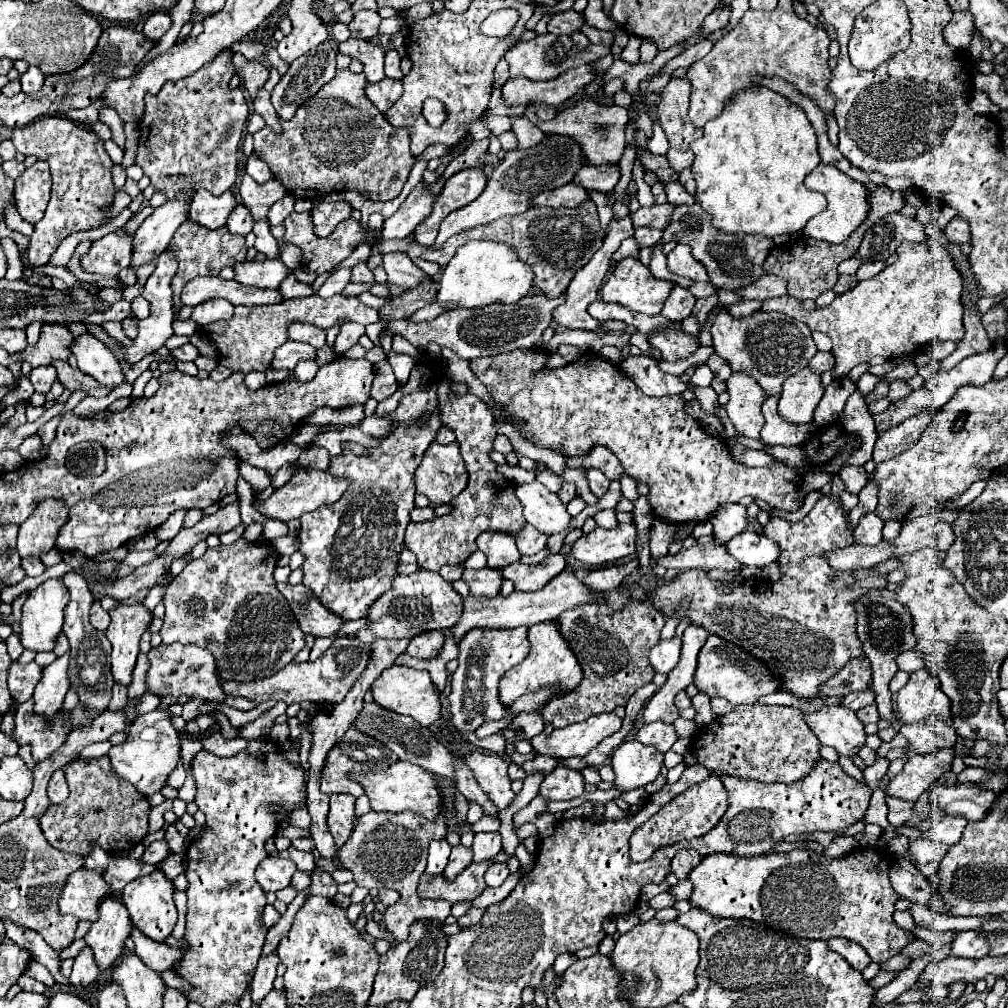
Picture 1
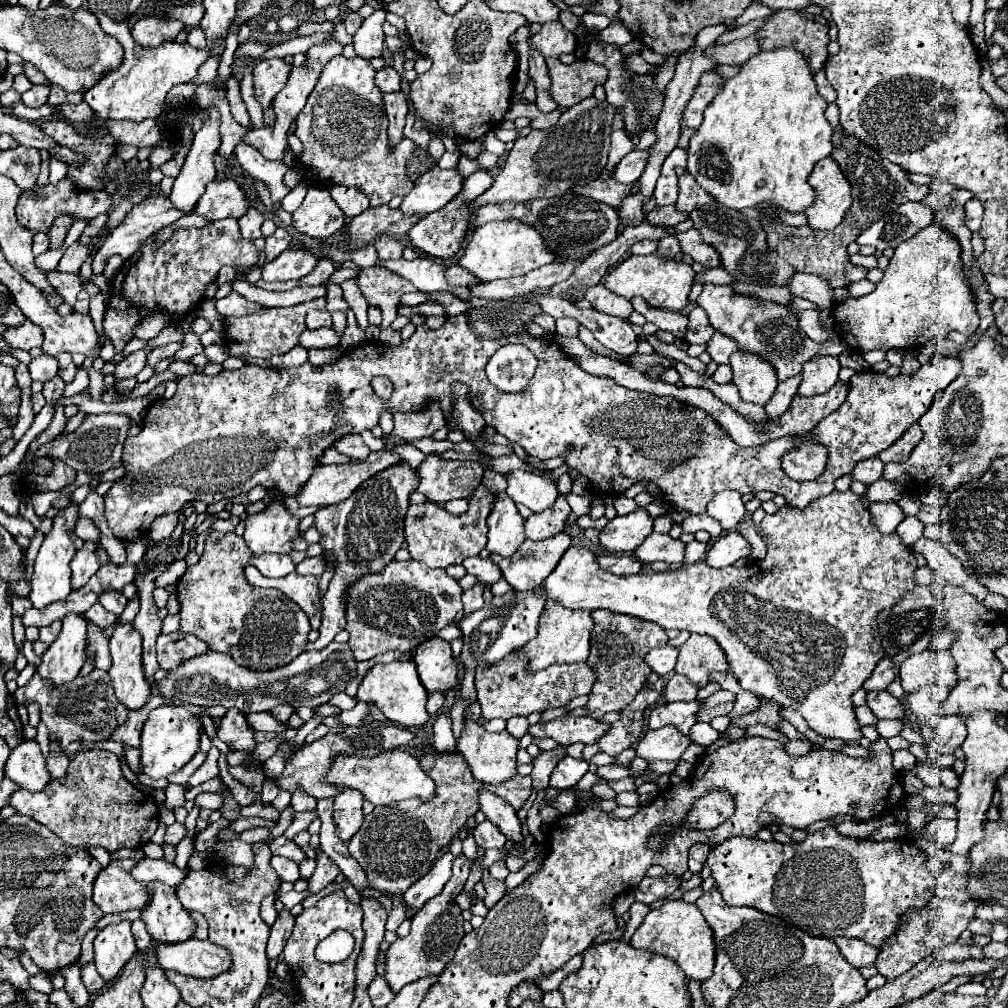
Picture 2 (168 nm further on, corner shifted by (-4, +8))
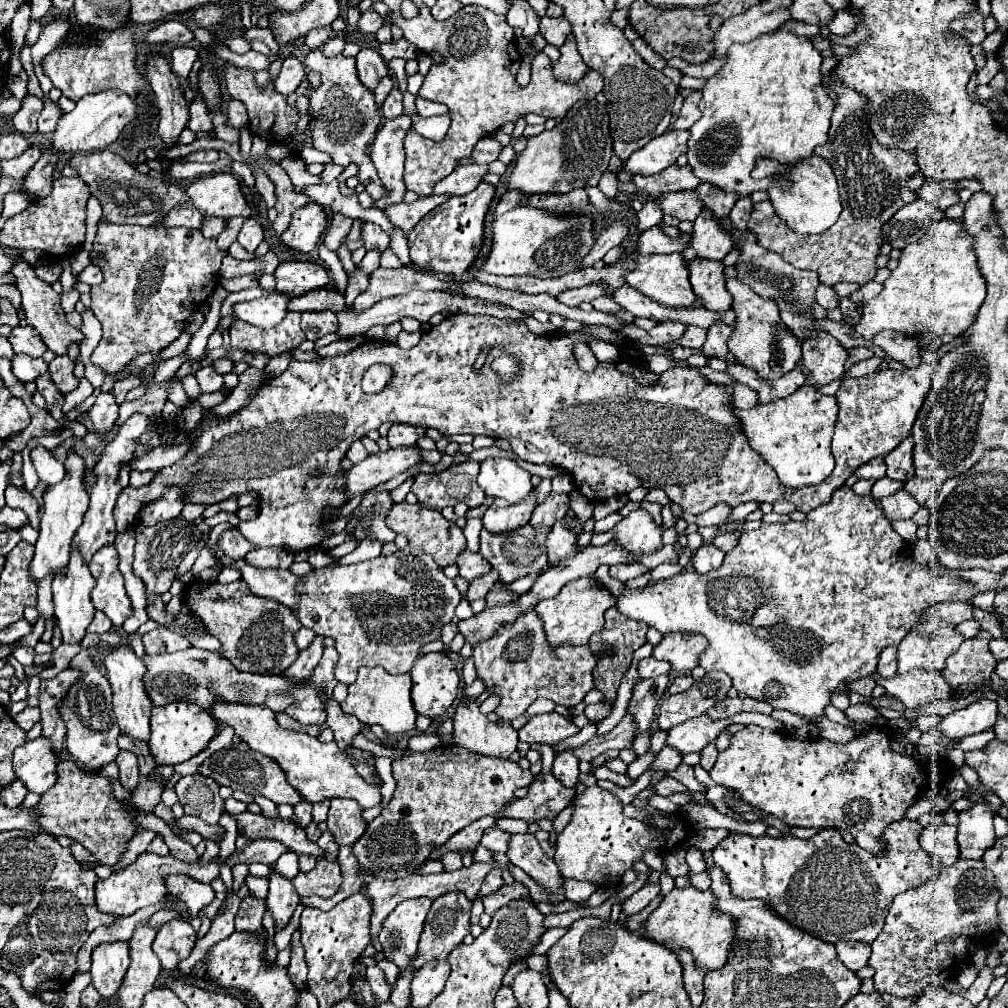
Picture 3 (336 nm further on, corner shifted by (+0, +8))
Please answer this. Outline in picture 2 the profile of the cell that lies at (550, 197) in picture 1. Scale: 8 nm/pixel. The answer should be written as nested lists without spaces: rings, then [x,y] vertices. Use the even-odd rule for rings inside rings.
[[[610,177],[606,181],[596,179],[596,181],[580,187],[580,189],[572,189],[572,191],[574,193],[582,193],[584,197],[590,197],[594,201],[600,201],[600,203],[606,203],[606,205],[618,209],[622,205],[622,199],[634,193],[634,187],[636,187],[634,183],[632,185],[624,185],[624,183],[618,183],[616,179]]]

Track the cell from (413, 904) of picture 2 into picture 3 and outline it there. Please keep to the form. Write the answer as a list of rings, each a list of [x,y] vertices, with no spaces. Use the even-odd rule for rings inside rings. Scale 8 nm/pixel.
[[[428,897],[402,901],[384,921],[378,935],[384,957],[392,959],[400,969],[408,965],[410,957],[416,955],[422,925],[432,901]]]

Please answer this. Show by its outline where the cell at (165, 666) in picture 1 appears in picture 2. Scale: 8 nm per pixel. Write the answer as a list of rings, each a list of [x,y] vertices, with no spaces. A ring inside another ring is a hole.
[[[176,631],[170,635],[158,635],[156,649],[158,649],[158,663],[166,671],[180,665],[178,661],[184,657],[194,657],[198,653],[208,651],[208,647],[204,647],[198,637],[186,635],[182,631]]]

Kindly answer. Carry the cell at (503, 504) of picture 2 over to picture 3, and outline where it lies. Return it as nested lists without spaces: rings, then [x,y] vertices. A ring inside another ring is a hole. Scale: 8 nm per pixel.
[[[530,495],[524,503],[516,503],[516,505],[510,505],[506,501],[494,501],[484,511],[484,517],[482,517],[484,529],[490,533],[504,533],[504,531],[524,527],[530,521],[534,507],[536,507],[534,495]]]

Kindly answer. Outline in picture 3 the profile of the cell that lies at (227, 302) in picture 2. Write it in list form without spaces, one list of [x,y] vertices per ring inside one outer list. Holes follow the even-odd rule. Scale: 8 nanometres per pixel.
[[[282,293],[282,295],[256,299],[256,301],[236,303],[236,305],[232,305],[232,309],[234,309],[236,317],[242,321],[248,321],[256,327],[274,327],[288,313],[286,303],[288,303],[288,295]]]

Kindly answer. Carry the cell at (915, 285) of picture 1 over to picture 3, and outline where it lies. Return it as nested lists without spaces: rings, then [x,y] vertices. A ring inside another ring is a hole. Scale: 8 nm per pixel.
[[[942,219],[932,225],[920,241],[902,249],[898,267],[884,281],[880,295],[862,307],[862,317],[854,331],[866,341],[872,341],[876,333],[888,329],[908,337],[918,337],[922,333],[932,333],[936,337],[948,333],[958,337],[976,321],[984,297],[986,281],[976,265],[972,239],[958,221]]]

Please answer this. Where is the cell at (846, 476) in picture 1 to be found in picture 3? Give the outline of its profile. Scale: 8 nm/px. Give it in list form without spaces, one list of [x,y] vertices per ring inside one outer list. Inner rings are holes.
[[[876,457],[868,463],[864,463],[862,467],[856,469],[854,473],[858,479],[870,479],[870,481],[878,481],[886,475],[886,465],[884,465],[884,457]]]

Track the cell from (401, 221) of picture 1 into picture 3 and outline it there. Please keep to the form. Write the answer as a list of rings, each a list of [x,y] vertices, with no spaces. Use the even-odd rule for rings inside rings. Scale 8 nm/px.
[[[462,165],[456,167],[444,181],[436,183],[436,189],[432,195],[466,195],[476,189],[476,185],[482,181],[482,175],[488,173],[486,165]]]

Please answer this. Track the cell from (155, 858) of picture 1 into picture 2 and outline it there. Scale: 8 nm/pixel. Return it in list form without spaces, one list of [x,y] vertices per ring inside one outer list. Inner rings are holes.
[[[174,823],[174,825],[170,825],[170,827],[166,829],[166,835],[164,835],[166,843],[170,843],[170,845],[178,845],[184,837],[186,837],[186,825],[184,825],[184,823]]]

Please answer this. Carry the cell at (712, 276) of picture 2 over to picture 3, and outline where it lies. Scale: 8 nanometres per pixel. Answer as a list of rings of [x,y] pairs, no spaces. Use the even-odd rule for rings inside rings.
[[[726,279],[726,289],[734,297],[732,309],[736,311],[736,327],[728,341],[730,353],[738,359],[740,365],[756,371],[762,381],[772,383],[792,371],[800,361],[800,345],[796,337],[790,333],[776,331],[776,323],[780,323],[780,309],[774,301],[762,299],[756,295],[748,285],[740,283],[738,279]]]

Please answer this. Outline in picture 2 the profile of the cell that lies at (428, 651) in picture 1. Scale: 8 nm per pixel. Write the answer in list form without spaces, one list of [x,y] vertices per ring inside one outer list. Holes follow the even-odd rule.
[[[434,637],[432,641],[426,641],[420,649],[416,649],[414,663],[418,667],[420,681],[428,693],[448,693],[458,685],[458,663],[452,657],[452,649],[448,641],[442,641],[438,637]]]

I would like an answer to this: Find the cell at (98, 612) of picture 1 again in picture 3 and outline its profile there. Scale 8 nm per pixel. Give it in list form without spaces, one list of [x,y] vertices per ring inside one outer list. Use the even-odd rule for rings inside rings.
[[[96,611],[96,613],[94,613],[94,621],[90,623],[88,631],[102,635],[102,633],[106,633],[106,631],[110,631],[110,629],[112,629],[112,621],[108,621],[108,617],[104,617],[104,613]]]

